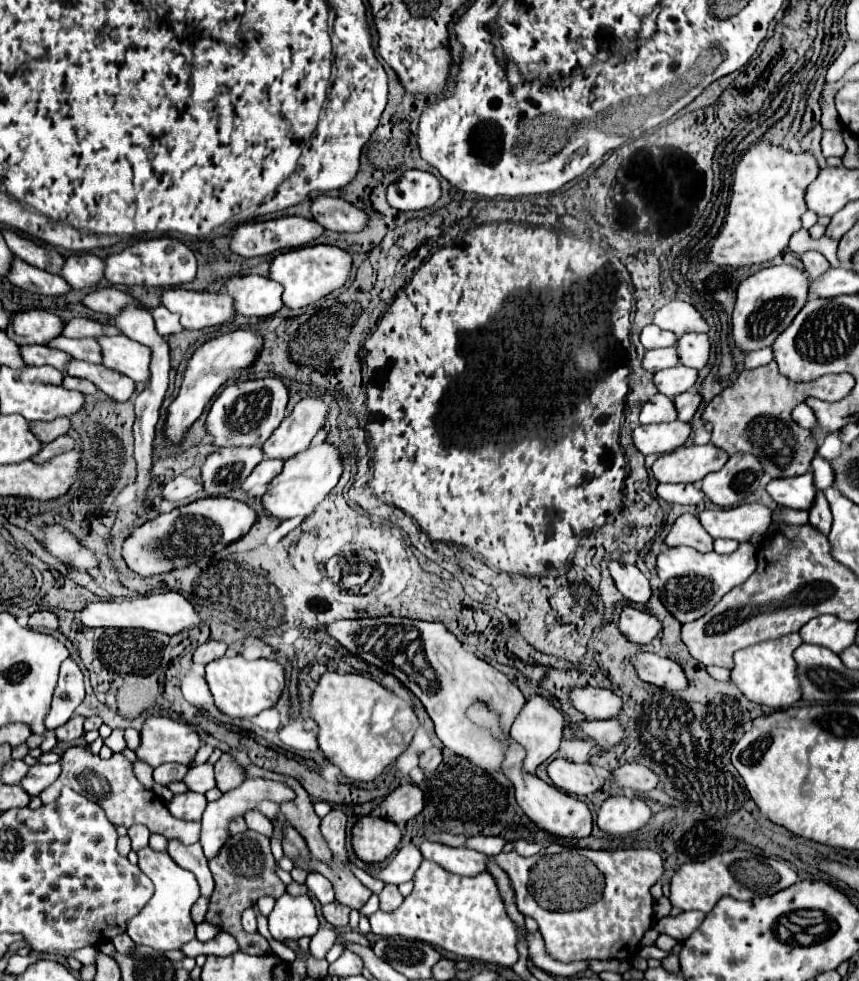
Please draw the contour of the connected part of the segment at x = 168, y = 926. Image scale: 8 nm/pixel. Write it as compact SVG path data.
M139 850L139 868L153 880L155 894L139 912L139 944L153 944L155 950L179 950L185 942L195 938L195 922L191 920L191 906L197 902L199 884L195 874L177 866L171 856L151 850Z

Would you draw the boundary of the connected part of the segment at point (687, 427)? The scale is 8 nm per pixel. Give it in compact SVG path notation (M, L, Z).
M681 420L667 422L667 424L649 424L639 426L633 432L635 446L641 454L667 454L675 448L683 446L691 434L691 424Z

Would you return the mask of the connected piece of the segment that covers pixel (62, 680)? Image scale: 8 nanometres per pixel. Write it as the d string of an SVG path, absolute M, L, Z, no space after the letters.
M71 658L63 662L59 672L59 682L53 692L51 710L45 718L47 730L55 730L71 720L75 708L85 698L85 686L83 686L83 672Z

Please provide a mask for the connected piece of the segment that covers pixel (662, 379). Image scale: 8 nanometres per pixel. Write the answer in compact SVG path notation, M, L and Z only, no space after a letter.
M675 366L675 368L667 368L655 374L655 384L659 388L661 394L675 398L677 394L683 394L687 390L693 388L693 384L697 382L699 372L695 368L687 368L687 366Z

